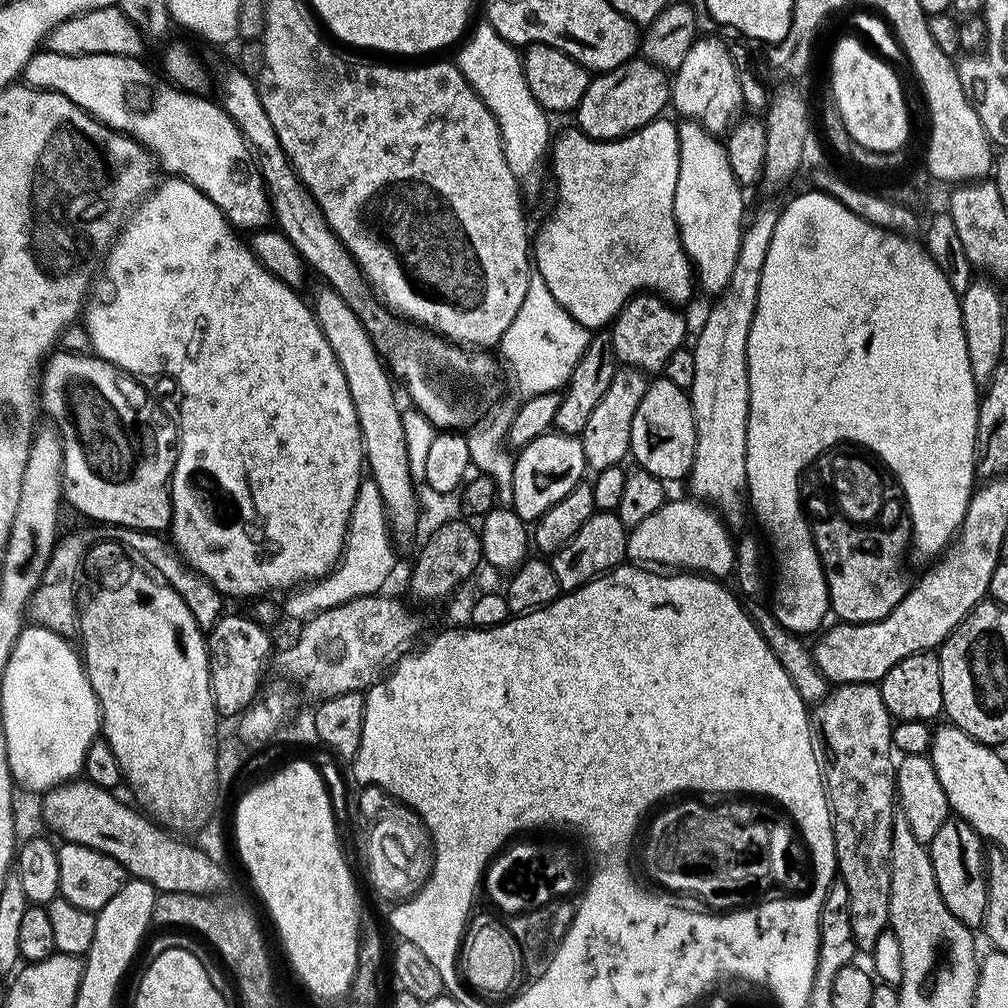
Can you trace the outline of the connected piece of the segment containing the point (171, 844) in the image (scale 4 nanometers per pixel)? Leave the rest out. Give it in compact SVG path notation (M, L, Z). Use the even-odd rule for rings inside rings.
M87 778L56 785L43 793L44 820L65 843L84 845L119 862L133 879L146 881L159 893L216 894L228 882L224 866L211 860L197 846L180 842L159 823L142 816L116 798L113 791Z

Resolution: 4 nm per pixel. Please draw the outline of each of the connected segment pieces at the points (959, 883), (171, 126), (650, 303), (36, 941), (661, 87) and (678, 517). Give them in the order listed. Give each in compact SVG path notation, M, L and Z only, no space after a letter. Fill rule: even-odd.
M948 818L928 845L931 864L939 893L947 909L964 925L973 930L983 925L986 898L988 897L986 860L983 839L964 820Z
M37 50L26 62L22 80L29 88L62 93L67 103L77 104L107 128L113 128L115 132L123 132L125 136L139 140L151 151L163 171L165 168L168 174L179 174L183 179L190 181L233 221L252 220L266 212L269 202L264 180L254 167L251 148L228 111L217 101L215 104L212 100L203 100L203 95L185 92L175 86L160 88L155 92L152 89L152 72L142 61L143 59L135 56L118 54L63 56L57 52Z
M655 294L633 296L610 325L612 349L617 361L630 368L639 368L645 374L663 373L670 354L685 347L686 344L684 335L688 332L688 324L680 312L683 311L669 304L662 296Z
M36 836L19 845L14 861L14 873L22 880L22 887L29 906L24 912L19 927L18 946L20 958L27 963L40 963L49 959L55 952L54 930L47 909L48 903L61 895L59 884L59 854L57 845ZM40 904L40 906L36 906Z
M643 58L627 60L622 66L618 66L609 72L601 72L593 75L588 81L586 94L582 94L582 102L577 106L574 113L575 127L590 140L618 140L621 136L628 136L636 132L642 126L646 126L652 120L661 115L660 112L670 104L670 76L665 69L657 64L651 64Z
M695 498L687 499L665 499L664 505L654 510L650 518L631 525L627 559L640 566L659 566L684 574L731 577L736 566L736 546L734 536L728 533L729 525L709 505Z

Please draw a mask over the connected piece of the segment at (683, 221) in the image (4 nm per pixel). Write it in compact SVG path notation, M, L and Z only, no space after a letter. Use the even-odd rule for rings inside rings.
M684 122L676 129L680 139L680 161L678 162L678 186L674 190L674 214L676 229L680 232L680 241L688 261L692 263L695 279L708 292L719 294L726 290L738 262L739 246L743 240L746 227L744 218L745 189L734 178L730 170L728 155L715 135L710 134L702 125L695 122Z

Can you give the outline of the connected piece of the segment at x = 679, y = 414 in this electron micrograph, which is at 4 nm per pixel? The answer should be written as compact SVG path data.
M656 378L649 383L646 394L642 394L642 402L638 402L638 410L634 410L634 426L630 426L630 442L632 447L630 449L631 459L636 459L635 463L641 468L645 468L650 474L654 474L658 479L671 482L671 480L683 481L688 473L692 470L692 463L694 462L694 450L696 449L696 423L694 422L694 414L692 413L692 398L685 389L679 388L674 382L665 378Z

